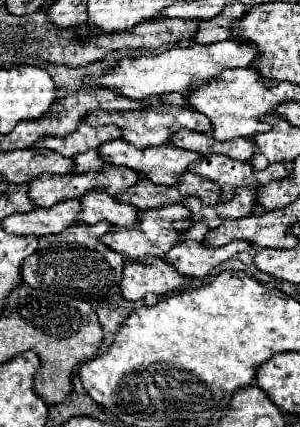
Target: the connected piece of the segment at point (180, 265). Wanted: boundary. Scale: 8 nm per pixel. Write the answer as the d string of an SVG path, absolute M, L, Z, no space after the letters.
M195 224L183 234L183 240L165 254L165 260L173 264L183 276L195 276L205 278L209 270L219 266L225 260L231 260L239 252L253 250L253 246L245 240L221 246L221 248L209 248L205 244L205 234L209 228L205 224Z

